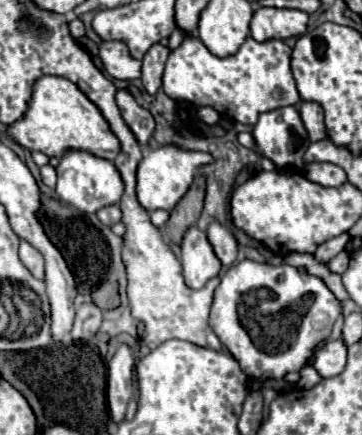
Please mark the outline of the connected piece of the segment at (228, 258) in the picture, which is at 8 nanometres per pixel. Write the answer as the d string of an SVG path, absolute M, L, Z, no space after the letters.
M213 221L207 229L207 237L209 237L219 261L225 267L229 267L237 259L237 241L235 241L233 233L227 227L223 227L219 221Z

